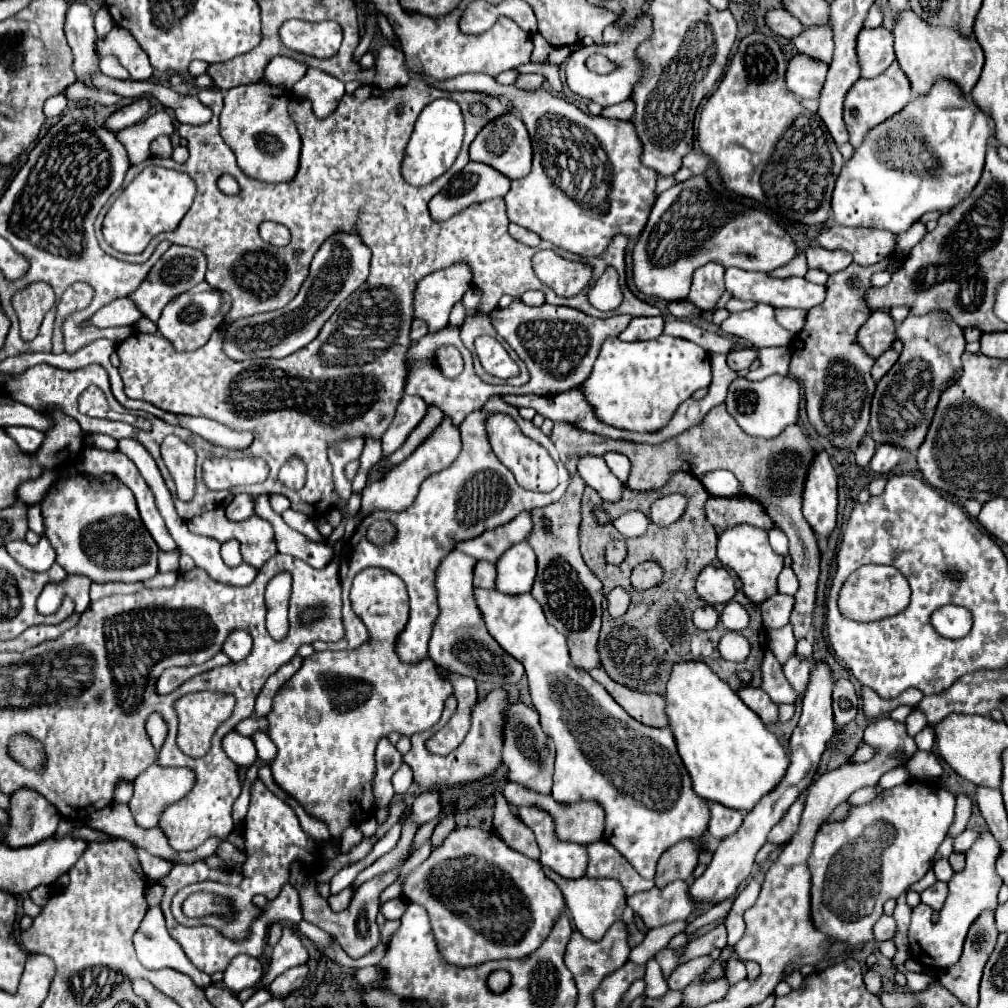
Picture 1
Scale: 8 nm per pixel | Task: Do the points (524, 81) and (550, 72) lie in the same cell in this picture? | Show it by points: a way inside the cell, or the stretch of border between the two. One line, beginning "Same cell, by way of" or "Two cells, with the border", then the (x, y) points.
Two cells, with the border (521, 75), (539, 74), (543, 75), (543, 77), (545, 77), (547, 81)

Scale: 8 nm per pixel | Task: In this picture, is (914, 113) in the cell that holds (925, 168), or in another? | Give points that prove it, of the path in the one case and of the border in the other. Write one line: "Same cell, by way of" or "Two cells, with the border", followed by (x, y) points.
Same cell, by way of (910, 144)

